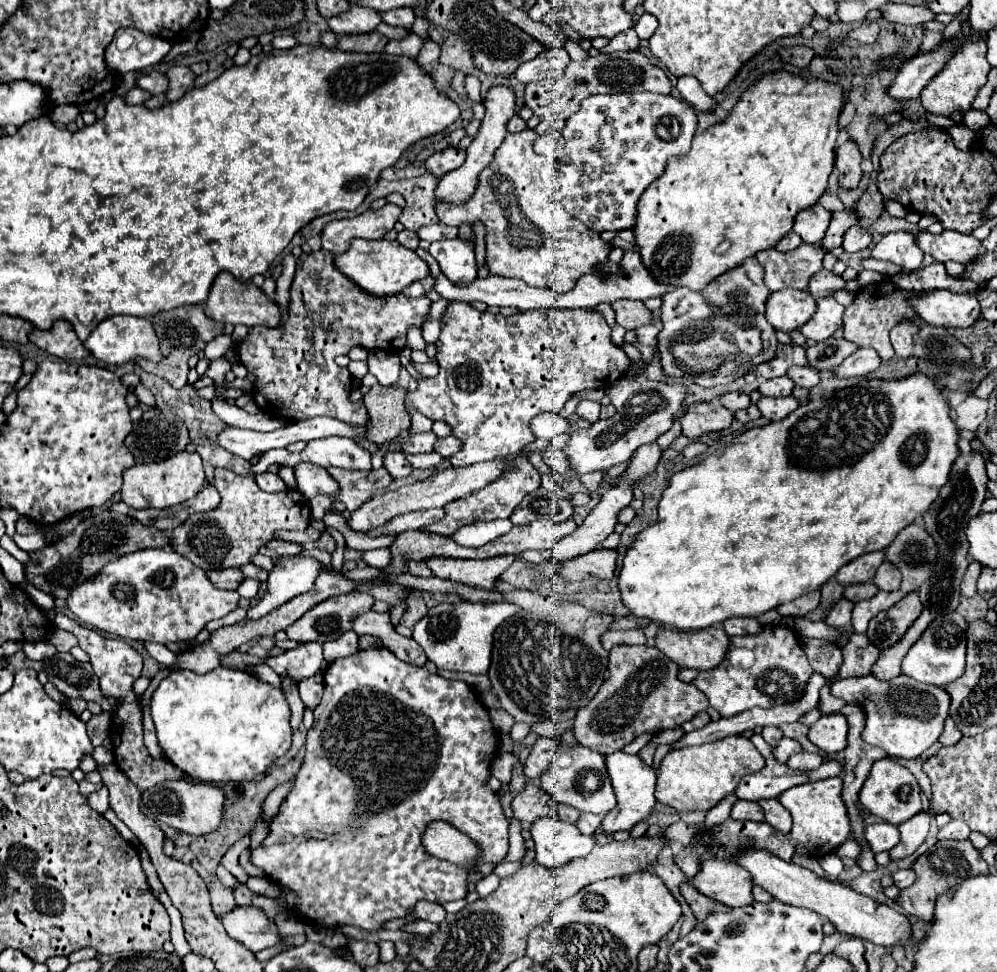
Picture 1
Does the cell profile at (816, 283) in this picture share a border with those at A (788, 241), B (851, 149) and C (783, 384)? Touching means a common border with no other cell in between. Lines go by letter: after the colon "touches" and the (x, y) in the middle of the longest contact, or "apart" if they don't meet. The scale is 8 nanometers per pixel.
A: apart
B: apart
C: apart

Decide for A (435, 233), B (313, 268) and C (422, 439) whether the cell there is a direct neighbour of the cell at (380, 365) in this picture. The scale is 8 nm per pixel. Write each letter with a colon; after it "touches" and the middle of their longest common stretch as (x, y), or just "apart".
A: apart
B: touches (383, 349)
C: apart

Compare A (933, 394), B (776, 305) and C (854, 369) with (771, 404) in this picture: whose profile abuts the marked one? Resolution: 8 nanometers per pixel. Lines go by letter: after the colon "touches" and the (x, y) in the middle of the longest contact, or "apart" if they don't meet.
A: touches (784, 417)
B: apart
C: apart

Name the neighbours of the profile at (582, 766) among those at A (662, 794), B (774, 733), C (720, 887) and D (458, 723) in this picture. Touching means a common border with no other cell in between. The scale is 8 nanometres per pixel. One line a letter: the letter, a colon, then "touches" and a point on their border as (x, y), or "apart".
A: apart
B: apart
C: apart
D: apart

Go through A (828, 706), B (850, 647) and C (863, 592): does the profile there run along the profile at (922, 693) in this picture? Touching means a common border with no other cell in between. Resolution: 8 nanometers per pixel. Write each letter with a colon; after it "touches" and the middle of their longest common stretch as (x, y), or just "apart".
A: touches (835, 696)
B: touches (849, 677)
C: apart

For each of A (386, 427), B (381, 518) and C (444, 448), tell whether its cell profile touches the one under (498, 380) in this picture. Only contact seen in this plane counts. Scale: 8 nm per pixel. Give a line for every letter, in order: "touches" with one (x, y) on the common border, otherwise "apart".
A: touches (404, 402)
B: touches (482, 461)
C: touches (459, 441)

